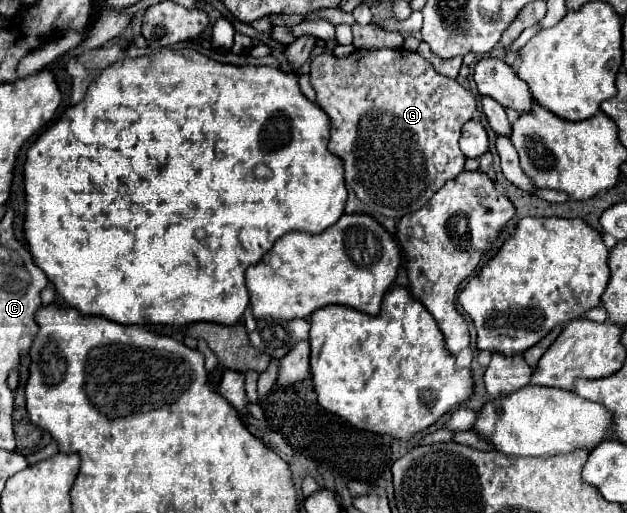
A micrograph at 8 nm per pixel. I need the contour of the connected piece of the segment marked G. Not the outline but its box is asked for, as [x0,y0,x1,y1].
[311,49,477,221]

